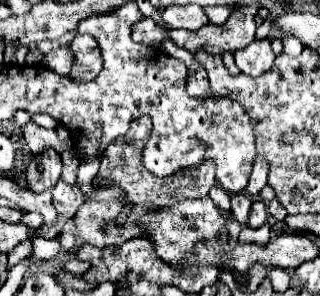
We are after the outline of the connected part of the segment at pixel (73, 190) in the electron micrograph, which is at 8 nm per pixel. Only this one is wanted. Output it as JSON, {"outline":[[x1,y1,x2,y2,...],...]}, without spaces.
{"outline":[[57,182,53,188,53,206,57,210,58,221,52,226,41,226,36,235,46,238,46,236,56,236,62,232,62,228,69,218,75,216,75,212,87,202,83,192,77,188,77,184,65,184]]}

